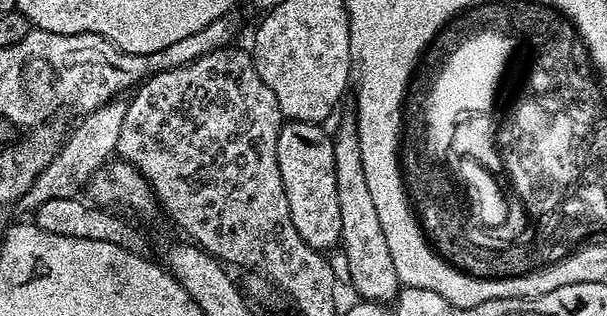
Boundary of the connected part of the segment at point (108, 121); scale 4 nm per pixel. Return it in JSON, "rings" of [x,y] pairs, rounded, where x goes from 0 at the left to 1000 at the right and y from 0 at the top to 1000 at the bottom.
{"rings":[[[203,313],[183,316],[161,348],[143,358],[138,380],[125,408],[110,421],[107,449],[99,468],[99,484],[82,513],[69,551],[59,557],[59,573],[36,614],[30,636],[30,658],[46,677],[58,674],[69,639],[82,639],[82,627],[115,627],[133,617],[132,592],[147,579],[148,560],[160,532],[186,503],[191,465],[194,462],[194,424],[201,424],[201,373],[208,373],[209,326]]]}

